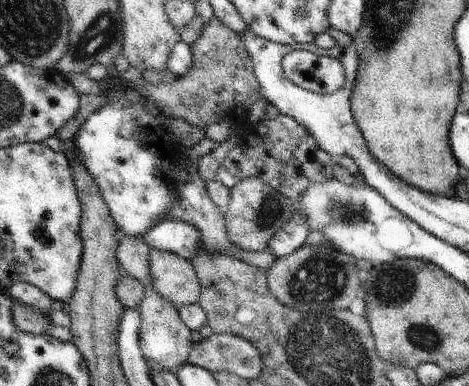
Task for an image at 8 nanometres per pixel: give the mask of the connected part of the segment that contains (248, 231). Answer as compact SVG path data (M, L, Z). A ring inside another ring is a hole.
M255 177L245 178L231 190L231 202L224 210L226 230L235 246L245 252L263 252L273 236L291 220L293 199Z

